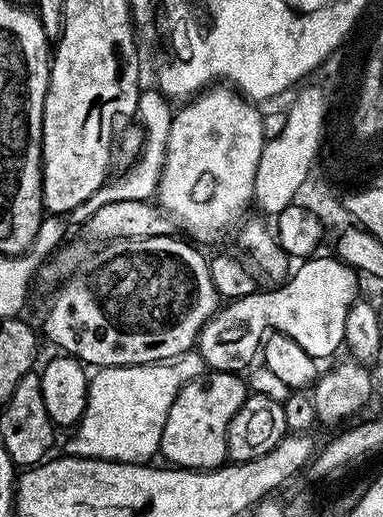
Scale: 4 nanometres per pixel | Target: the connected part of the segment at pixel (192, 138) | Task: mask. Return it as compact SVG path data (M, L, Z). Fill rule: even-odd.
M225 83L196 94L182 105L185 106L173 114L155 201L177 217L194 242L217 241L237 220L240 222L246 216L245 208L253 201L255 171L259 171L259 155L263 155L267 140L265 121L254 102Z

